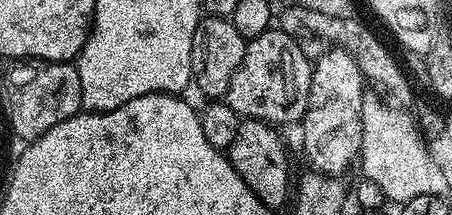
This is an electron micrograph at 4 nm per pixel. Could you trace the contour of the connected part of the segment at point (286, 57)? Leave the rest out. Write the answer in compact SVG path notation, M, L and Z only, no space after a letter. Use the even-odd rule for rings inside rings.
M271 29L247 42L243 60L231 75L224 102L242 119L258 119L271 125L297 124L306 114L311 85L312 64L301 53L299 40Z

